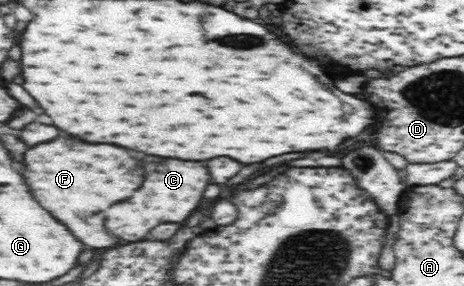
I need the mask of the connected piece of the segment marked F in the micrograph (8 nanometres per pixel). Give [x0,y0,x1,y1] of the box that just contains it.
[22,138,142,248]

